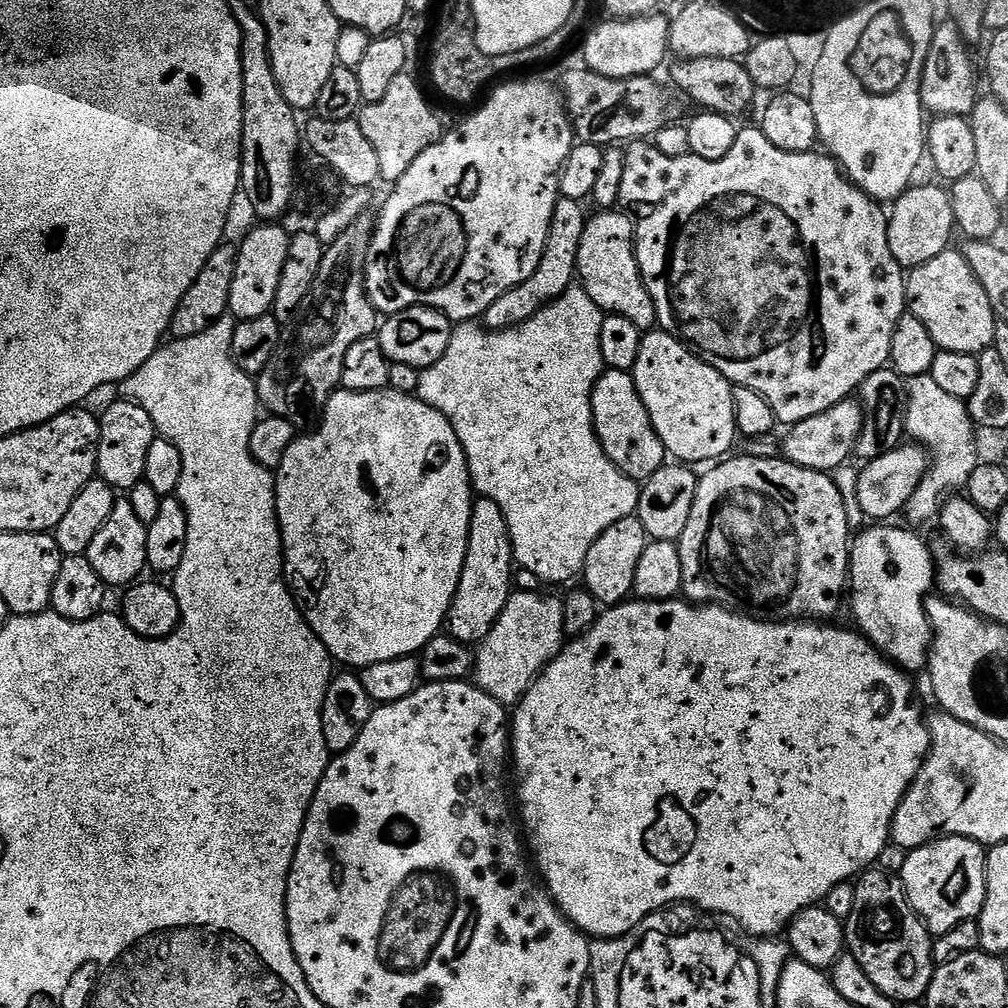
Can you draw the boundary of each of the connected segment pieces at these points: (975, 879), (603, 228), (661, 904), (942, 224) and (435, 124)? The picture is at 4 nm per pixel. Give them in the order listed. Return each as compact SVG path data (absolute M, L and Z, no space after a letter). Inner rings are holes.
M946 836L908 852L904 868L898 873L904 881L908 905L924 921L933 937L954 930L958 922L976 920L986 902L985 845L961 836Z
M600 210L595 214L597 216L593 220L591 217L584 225L582 246L578 250L576 270L579 283L586 290L586 294L590 294L590 298L594 298L594 302L600 307L601 312L630 318L630 322L634 322L634 326L638 326L641 330L655 329L658 324L656 307L654 298L650 298L650 294L646 290L640 267L636 261L636 230L632 217L620 210Z
M629 598L622 604L614 604L607 610L601 611L590 630L586 630L581 636L569 639L565 643L561 652L545 666L542 675L530 686L530 690L526 690L526 694L519 704L515 705L514 711L511 713L510 760L514 765L514 772L516 768L517 774L520 775L518 812L522 817L522 824L526 832L526 827L528 827L528 832L532 835L530 852L534 857L535 867L552 896L552 900L559 906L560 913L575 928L580 929L589 938L613 940L616 936L624 936L630 930L634 930L634 926L641 924L653 912L687 902L701 908L703 912L719 914L721 917L735 922L753 938L776 938L787 929L794 917L802 910L823 902L826 894L830 894L830 890L834 890L836 884L849 883L879 861L882 850L890 843L892 820L896 816L898 806L908 793L908 788L914 782L914 778L920 773L928 751L932 749L932 736L928 732L926 712L920 709L920 700L916 697L915 686L912 685L913 677L904 669L896 667L892 661L885 660L881 652L866 637L860 635L859 631L849 628L835 628L832 622L814 620L765 620L745 616L744 613L730 608L717 608L715 604L693 604L684 598L674 600Z
M924 184L921 188L909 187L891 205L888 217L888 245L890 254L899 262L900 267L911 270L930 262L930 258L938 258L938 254L949 251L952 240L954 210L950 210L950 198L945 189L935 188L932 184Z
M411 74L394 78L390 90L386 90L383 98L361 107L358 119L362 134L366 134L370 146L374 146L374 151L378 153L380 180L388 186L397 184L402 174L406 174L406 170L414 166L418 154L422 154L422 150L430 150L430 146L437 144L442 135L442 127L440 128L440 120L436 117L435 110L428 105L419 82Z

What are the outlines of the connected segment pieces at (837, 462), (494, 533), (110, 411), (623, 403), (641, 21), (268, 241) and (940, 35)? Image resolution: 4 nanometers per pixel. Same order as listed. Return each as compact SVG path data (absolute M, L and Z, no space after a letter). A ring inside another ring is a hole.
M849 398L838 402L830 406L830 410L822 410L822 414L814 414L814 418L806 418L785 431L788 433L782 436L783 459L806 470L835 473L836 469L845 467L851 461L848 459L853 459L863 425L864 411L859 399Z
M480 496L472 502L466 562L462 566L462 578L454 594L454 602L448 611L447 635L469 646L479 644L486 638L486 634L490 634L498 614L502 614L502 606L506 606L513 591L514 561L506 514L502 514L498 502Z
M128 398L117 399L117 404L112 404L103 413L99 413L100 422L100 441L98 442L98 462L96 471L99 479L105 480L111 488L117 490L127 490L137 484L139 480L144 479L146 470L146 453L149 452L150 446L158 438L158 433L150 414L142 410L142 406Z
M608 368L598 378L592 391L592 421L606 454L631 480L649 480L665 464L664 443L650 422L650 414L638 394L631 372Z
M653 14L651 16L636 16L633 20L617 20L615 18L605 19L605 24L600 24L588 37L584 40L584 60L583 63L590 70L594 70L598 74L602 74L606 78L634 78L635 76L652 76L655 73L655 68L663 62L664 59L669 59L670 49L668 47L668 25L670 23L669 17L661 14Z
M260 222L244 236L244 241L236 248L236 265L234 266L234 282L230 285L230 302L228 311L237 321L250 318L262 318L269 315L274 306L274 298L278 298L278 282L282 278L282 269L286 266L286 254L290 254L292 241L289 229L283 228L280 222Z
M952 22L941 23L932 33L930 50L920 79L920 101L924 103L925 113L933 117L972 115L978 99L976 93L976 68L972 65L969 45L960 36L959 30Z

